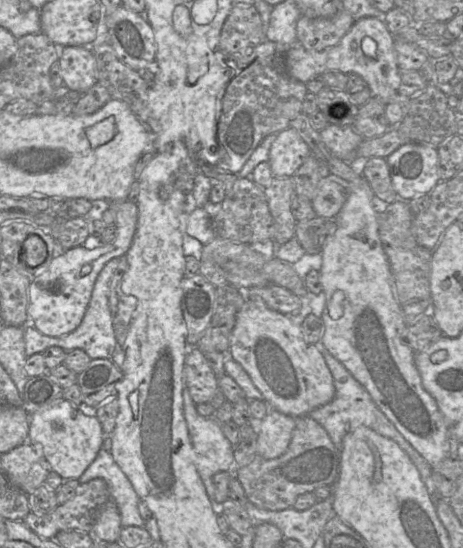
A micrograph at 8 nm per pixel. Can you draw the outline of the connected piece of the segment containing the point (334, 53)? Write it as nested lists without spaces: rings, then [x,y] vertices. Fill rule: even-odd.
[[[363,17],[355,21],[338,44],[322,51],[293,45],[286,52],[286,71],[302,83],[320,78],[323,73],[333,70],[345,74],[357,74],[368,83],[372,97],[387,105],[398,94],[401,81],[394,46],[395,36],[388,30],[383,18]]]

